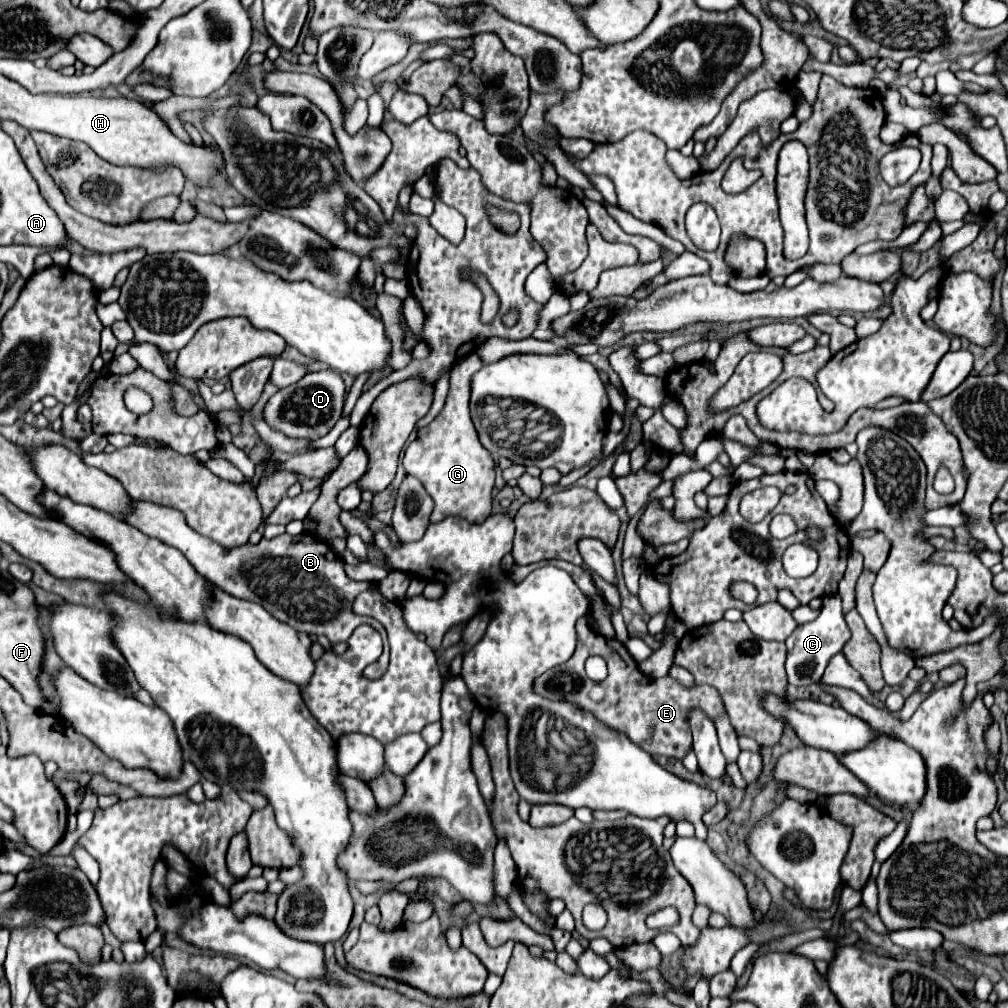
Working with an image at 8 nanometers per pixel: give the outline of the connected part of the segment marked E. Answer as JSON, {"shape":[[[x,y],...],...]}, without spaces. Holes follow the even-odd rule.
{"shape":[[[587,618],[577,620],[577,648],[573,656],[567,662],[541,674],[535,680],[535,684],[533,684],[533,690],[539,696],[547,700],[577,704],[581,710],[591,712],[609,728],[623,732],[631,742],[639,744],[651,756],[663,754],[663,756],[683,760],[693,750],[693,736],[687,722],[687,712],[703,710],[713,722],[725,712],[721,706],[723,700],[719,692],[711,686],[683,688],[671,676],[665,676],[665,678],[645,676],[639,670],[633,656],[627,652],[627,648],[619,640],[605,638],[599,632],[595,632],[587,624]],[[593,654],[605,658],[609,666],[609,676],[603,682],[593,682],[585,674],[585,668],[583,668],[585,660]]]}

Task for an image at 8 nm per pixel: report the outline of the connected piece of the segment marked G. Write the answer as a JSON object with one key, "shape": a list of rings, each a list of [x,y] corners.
{"shape":[[[471,352],[453,364],[445,408],[429,426],[417,430],[417,438],[407,446],[403,456],[405,472],[409,476],[417,476],[435,502],[431,522],[445,520],[447,516],[461,516],[471,524],[481,524],[485,516],[491,514],[495,462],[491,454],[479,444],[477,432],[469,416],[471,376],[483,366],[485,362],[477,352]]]}

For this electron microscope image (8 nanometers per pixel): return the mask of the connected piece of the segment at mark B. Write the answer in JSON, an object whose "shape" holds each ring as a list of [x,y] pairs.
{"shape":[[[133,500],[133,512],[127,514],[125,522],[139,528],[147,536],[161,540],[163,544],[181,550],[183,556],[197,568],[197,572],[207,576],[209,582],[235,598],[251,600],[263,606],[271,616],[289,624],[297,632],[305,632],[309,636],[327,636],[333,644],[337,644],[347,642],[359,624],[371,624],[383,636],[383,654],[375,664],[367,666],[363,674],[367,678],[379,678],[387,670],[389,644],[383,624],[371,616],[353,612],[355,598],[367,588],[375,588],[375,582],[351,580],[345,572],[343,560],[333,552],[331,546],[315,538],[311,532],[303,532],[299,536],[285,532],[271,540],[261,538],[259,544],[247,542],[237,548],[223,548],[191,530],[179,510],[137,500]]]}

